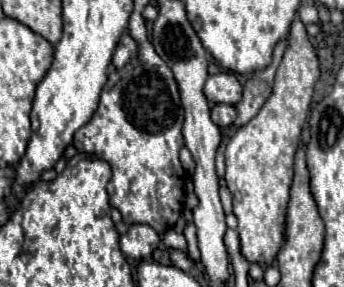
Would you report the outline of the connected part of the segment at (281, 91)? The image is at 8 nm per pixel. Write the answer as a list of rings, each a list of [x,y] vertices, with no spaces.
[[[298,17],[292,21],[286,41],[288,41],[288,47],[286,47],[284,59],[276,71],[272,95],[266,99],[264,107],[252,121],[248,121],[244,127],[240,127],[240,129],[236,129],[236,133],[232,133],[228,145],[226,145],[226,185],[232,193],[234,215],[238,219],[238,233],[240,233],[240,243],[242,243],[240,249],[242,249],[242,255],[250,263],[258,263],[262,267],[268,267],[274,261],[278,249],[284,243],[282,231],[284,231],[284,213],[286,213],[286,203],[288,203],[288,191],[290,191],[290,183],[292,183],[292,161],[294,161],[294,153],[300,145],[302,125],[306,123],[306,117],[308,117],[314,83],[320,77],[318,55],[308,39],[304,23]]]

